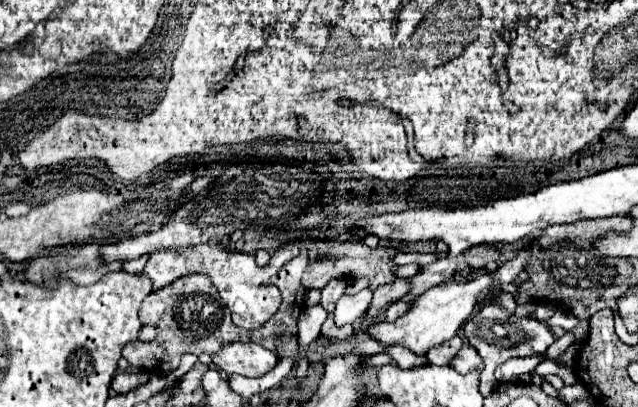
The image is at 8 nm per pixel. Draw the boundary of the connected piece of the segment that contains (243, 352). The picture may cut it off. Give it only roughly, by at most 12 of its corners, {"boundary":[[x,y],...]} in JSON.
{"boundary":[[234,342],[213,354],[227,374],[258,378],[278,356],[256,342]]}

